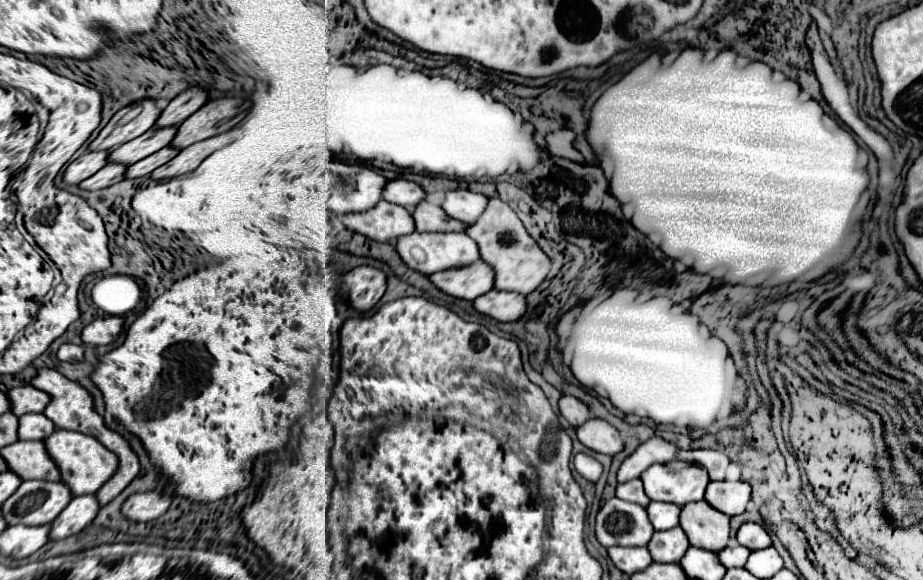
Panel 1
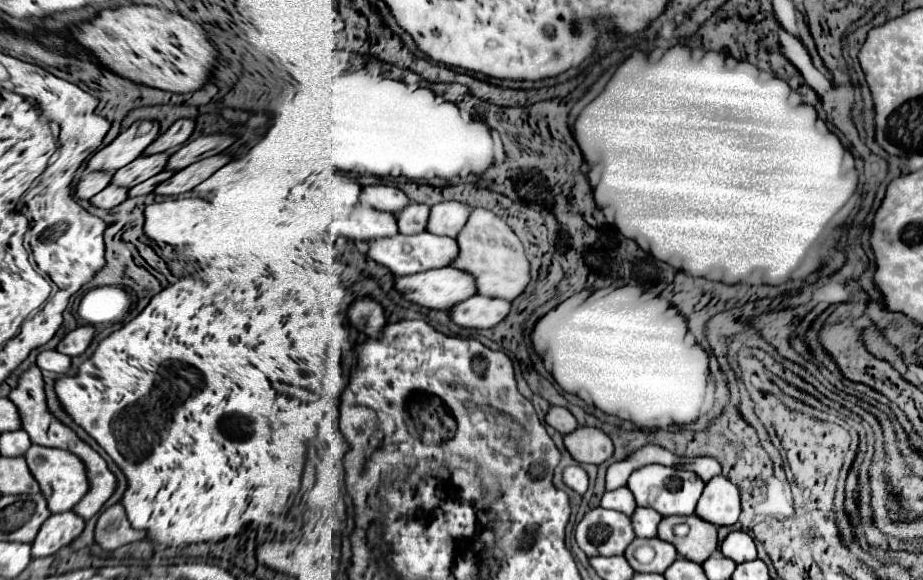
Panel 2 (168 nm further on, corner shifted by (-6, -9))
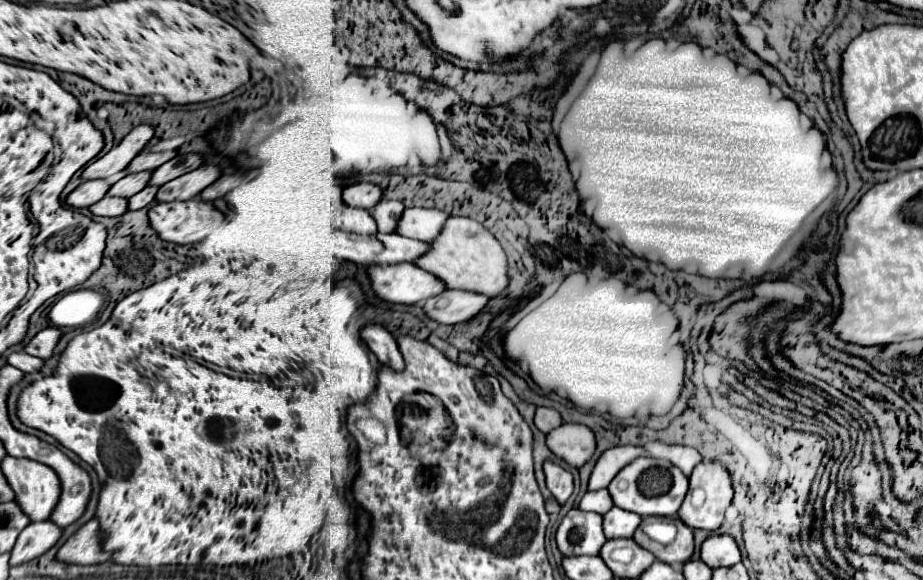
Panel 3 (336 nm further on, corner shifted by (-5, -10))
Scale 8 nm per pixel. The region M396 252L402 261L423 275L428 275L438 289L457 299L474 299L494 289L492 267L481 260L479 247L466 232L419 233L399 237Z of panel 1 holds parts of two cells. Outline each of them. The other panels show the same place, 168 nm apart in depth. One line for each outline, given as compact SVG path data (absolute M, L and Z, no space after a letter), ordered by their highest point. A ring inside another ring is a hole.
M415 230L410 235L399 237L395 248L408 267L428 276L449 268L467 267L481 260L476 241L466 235L466 232L419 233Z
M479 260L467 267L449 268L447 271L436 272L429 276L438 289L457 299L474 299L494 289L492 267Z

